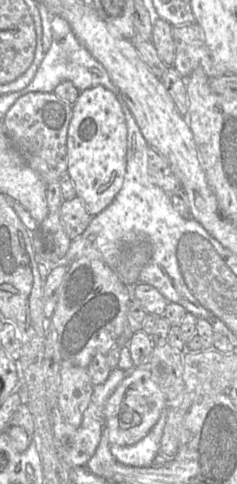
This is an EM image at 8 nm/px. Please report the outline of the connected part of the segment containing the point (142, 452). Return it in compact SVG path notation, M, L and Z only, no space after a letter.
M169 406L162 411L151 431L138 443L130 446L111 444L111 453L115 460L123 465L133 467L149 467L157 456L163 429L169 413Z

